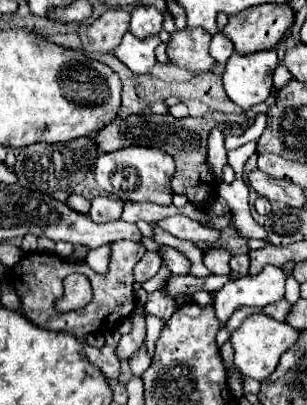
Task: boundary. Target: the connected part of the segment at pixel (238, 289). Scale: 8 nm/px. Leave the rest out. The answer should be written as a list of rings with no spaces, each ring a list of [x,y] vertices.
[[[267,266],[259,276],[243,276],[233,282],[227,282],[217,296],[214,307],[219,320],[227,322],[231,314],[241,306],[263,308],[267,304],[279,302],[285,294],[285,274],[277,266]]]

